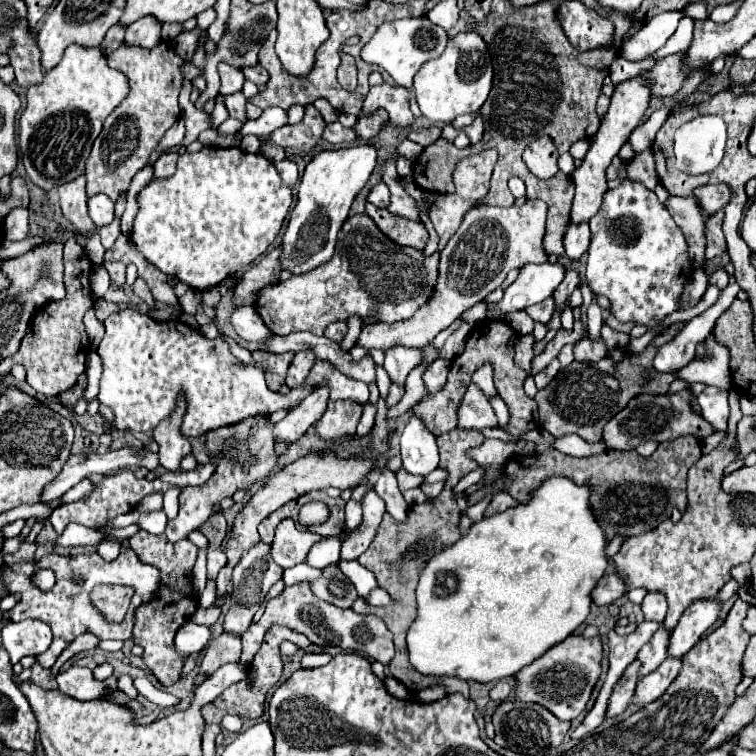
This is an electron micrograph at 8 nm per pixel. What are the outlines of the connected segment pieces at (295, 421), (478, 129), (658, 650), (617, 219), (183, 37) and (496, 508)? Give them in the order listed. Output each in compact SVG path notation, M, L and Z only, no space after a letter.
M320 386L314 390L314 394L306 396L294 410L290 410L276 426L274 426L274 436L278 444L284 440L288 444L296 442L312 424L322 418L326 406L330 402L330 390L326 386Z
M476 116L476 118L474 118L474 122L472 122L470 126L466 126L466 128L464 128L464 134L470 138L470 142L472 142L472 144L476 144L476 142L482 138L482 134L484 134L482 118L480 118L480 116Z
M660 626L658 630L656 630L656 634L652 636L652 640L646 644L646 646L642 646L642 650L638 652L638 660L642 662L642 668L640 668L640 676L646 676L650 670L656 670L658 666L660 666L660 662L664 660L664 658L668 658L668 654L666 654L666 646L670 644L668 640L670 640L670 630L666 632L666 628L664 626Z
M624 180L622 186L606 192L602 210L590 220L590 232L592 244L588 250L586 278L592 292L598 296L606 296L612 302L612 314L620 322L632 320L636 324L646 324L648 330L656 328L664 320L664 316L676 310L676 300L682 294L682 286L692 276L684 234L682 230L678 230L674 218L670 218L666 206L644 184Z
M196 26L194 30L188 30L188 32L182 32L176 40L174 40L174 46L178 50L178 54L182 54L184 58L192 58L194 50L196 50L196 44L198 44L198 38L200 38L202 30Z
M494 494L494 498L490 500L490 504L488 504L488 508L486 508L486 512L484 512L484 516L494 516L496 512L504 512L504 510L508 510L508 508L512 508L516 504L516 500L512 500L512 496L510 494Z

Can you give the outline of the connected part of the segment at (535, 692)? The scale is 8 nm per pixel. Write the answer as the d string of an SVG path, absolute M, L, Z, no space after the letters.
M572 634L518 672L516 698L522 702L538 702L560 720L572 720L584 710L590 698L590 692L600 676L600 660L602 642L598 636L586 640L582 636Z

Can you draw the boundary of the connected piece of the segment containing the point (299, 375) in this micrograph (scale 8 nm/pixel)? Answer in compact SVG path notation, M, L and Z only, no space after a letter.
M310 350L306 352L298 352L292 360L292 366L288 370L288 376L286 376L286 384L290 388L298 388L304 380L306 380L306 374L310 374L310 366L314 364L314 354L310 354Z

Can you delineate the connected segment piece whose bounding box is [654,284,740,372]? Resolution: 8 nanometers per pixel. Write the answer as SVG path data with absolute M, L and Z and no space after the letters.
M728 284L712 308L708 308L700 316L692 318L670 342L666 342L658 348L656 358L654 358L654 368L658 372L676 372L676 370L684 368L694 358L696 346L700 342L704 342L708 332L714 328L716 318L732 304L732 300L736 298L738 292L740 292L738 284Z

